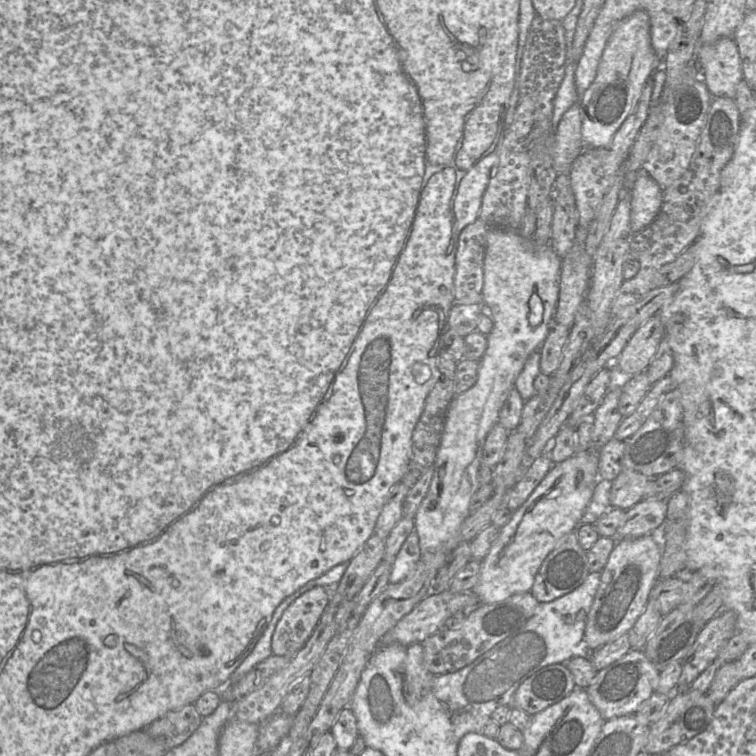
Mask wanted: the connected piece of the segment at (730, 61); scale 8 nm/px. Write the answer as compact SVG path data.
M723 37L712 44L699 45L696 62L701 76L713 97L735 98L737 85L743 79L742 65L738 47L733 37Z

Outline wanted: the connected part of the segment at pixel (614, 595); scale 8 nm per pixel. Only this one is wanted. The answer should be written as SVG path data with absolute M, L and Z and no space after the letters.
M659 534L615 538L616 544L601 571L601 580L588 612L583 647L594 651L629 632L644 612L651 589L659 578L662 548Z

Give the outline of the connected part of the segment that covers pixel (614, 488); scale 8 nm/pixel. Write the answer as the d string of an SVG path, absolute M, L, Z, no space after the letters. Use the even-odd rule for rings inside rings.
M622 470L612 480L610 505L612 508L628 510L644 499L644 493L651 478L631 470Z

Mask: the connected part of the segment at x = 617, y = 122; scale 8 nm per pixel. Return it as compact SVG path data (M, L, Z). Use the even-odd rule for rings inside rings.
M637 10L616 25L603 51L594 81L580 96L581 135L584 149L604 147L610 143L616 131L632 111L644 84L655 71L662 68L662 64L663 58L656 54L651 44L650 20L646 12Z

